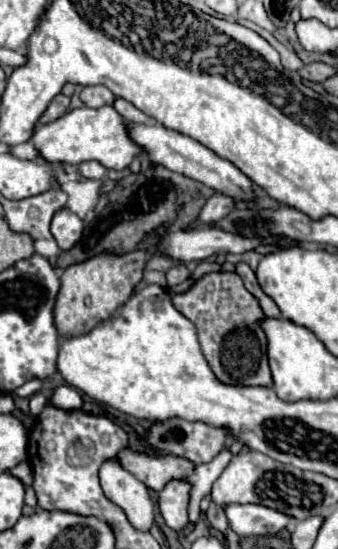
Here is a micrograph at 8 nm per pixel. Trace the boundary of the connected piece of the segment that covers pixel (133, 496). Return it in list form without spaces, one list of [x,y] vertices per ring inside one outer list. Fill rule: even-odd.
[[[107,459],[101,465],[99,479],[105,497],[127,513],[129,523],[137,531],[149,531],[149,527],[153,525],[153,503],[145,483],[129,473],[117,459]]]

